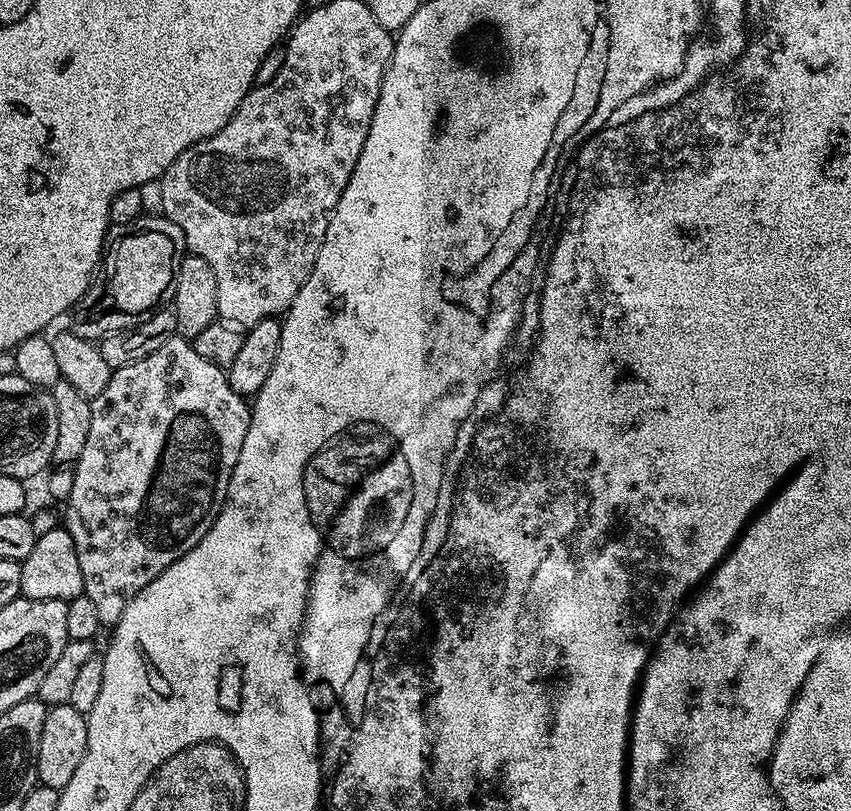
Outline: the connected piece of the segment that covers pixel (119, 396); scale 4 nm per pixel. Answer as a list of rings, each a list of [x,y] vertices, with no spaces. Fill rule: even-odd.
[[[179,334],[172,336],[170,342],[165,342],[154,354],[146,354],[138,362],[130,362],[130,366],[122,366],[115,369],[106,382],[106,390],[92,399],[90,410],[90,430],[86,437],[86,446],[78,457],[74,467],[71,469],[74,478],[74,486],[70,486],[70,494],[63,505],[62,512],[63,527],[68,529],[70,538],[74,538],[74,550],[78,550],[78,566],[82,569],[82,586],[84,596],[90,598],[98,614],[98,622],[102,626],[115,626],[122,618],[126,606],[137,594],[162,570],[169,568],[182,554],[186,554],[210,530],[210,526],[218,518],[218,514],[224,505],[224,499],[230,486],[230,478],[234,474],[234,466],[238,462],[238,454],[242,450],[242,438],[246,438],[248,429],[248,418],[250,415],[250,404],[245,397],[236,393],[234,386],[230,386],[227,371],[219,368],[214,362],[206,362],[198,350],[194,350],[191,339]]]

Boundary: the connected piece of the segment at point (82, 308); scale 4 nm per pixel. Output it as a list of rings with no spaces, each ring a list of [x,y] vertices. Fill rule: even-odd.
[[[145,214],[129,224],[115,225],[106,237],[104,255],[102,257],[102,263],[98,268],[98,275],[93,279],[92,283],[88,285],[88,290],[85,292],[84,297],[77,302],[75,308],[71,309],[70,317],[72,316],[72,324],[70,324],[70,330],[74,334],[78,334],[78,338],[86,338],[93,342],[99,342],[106,334],[117,332],[118,330],[133,328],[133,326],[139,324],[145,316],[155,312],[157,308],[165,303],[166,297],[174,288],[178,262],[183,260],[185,255],[186,249],[184,247],[184,235],[182,234],[182,230],[178,230],[178,226],[174,222],[170,222],[168,217],[163,214]]]

